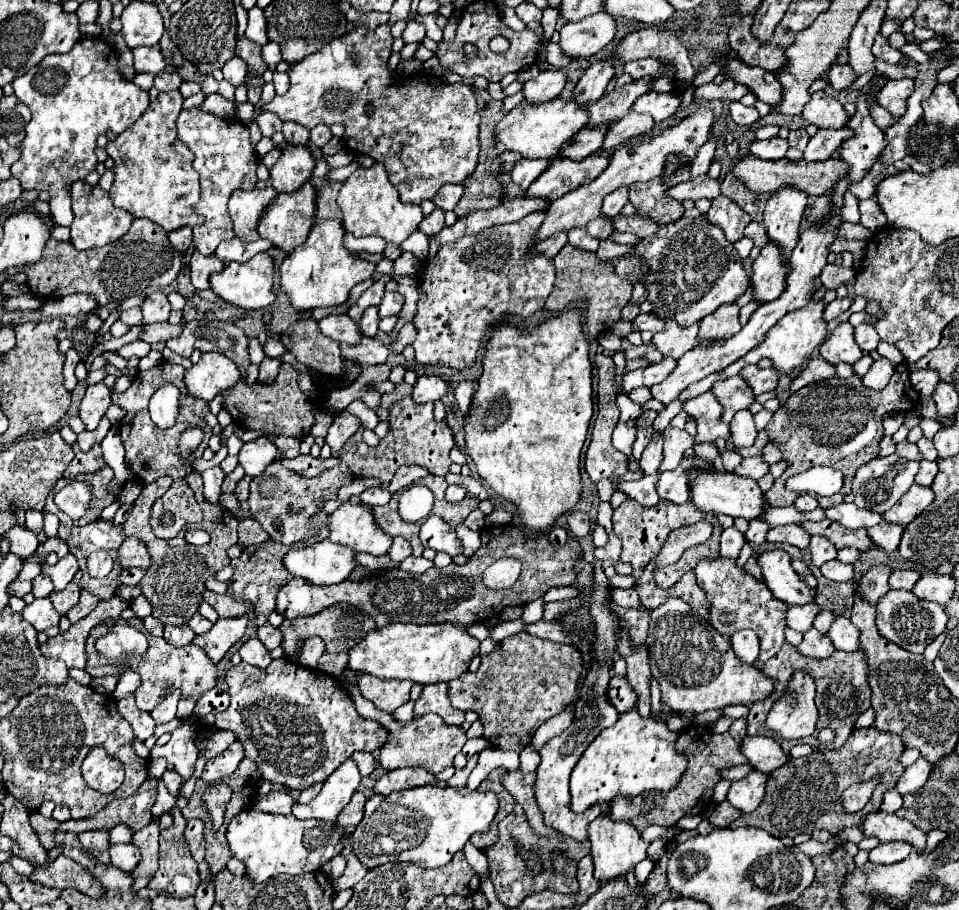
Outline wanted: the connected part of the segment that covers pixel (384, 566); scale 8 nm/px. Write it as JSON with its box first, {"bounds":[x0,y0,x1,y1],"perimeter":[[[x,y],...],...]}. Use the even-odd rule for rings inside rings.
{"bounds":[357,554,397,570],"perimeter":[[[359,554],[357,556],[357,564],[359,566],[365,566],[369,570],[391,570],[391,568],[397,568],[397,564],[387,556],[371,556],[371,554]]]}

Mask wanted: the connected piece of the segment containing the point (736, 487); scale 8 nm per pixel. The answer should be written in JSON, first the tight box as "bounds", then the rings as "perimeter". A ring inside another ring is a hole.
{"bounds":[691,470,767,520],"perimeter":[[[701,470],[701,472],[693,472],[691,484],[693,484],[691,486],[691,490],[693,490],[691,500],[703,512],[729,514],[733,518],[743,516],[747,520],[753,520],[753,518],[761,518],[763,510],[767,506],[767,500],[763,496],[757,480],[753,480],[753,478],[737,476],[737,474],[731,474],[731,472],[707,472],[707,470]]]}

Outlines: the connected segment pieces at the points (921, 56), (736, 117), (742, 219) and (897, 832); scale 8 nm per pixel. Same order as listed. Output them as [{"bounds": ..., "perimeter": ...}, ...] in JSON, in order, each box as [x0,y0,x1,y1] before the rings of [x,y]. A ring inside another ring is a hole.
[{"bounds":[900,42,929,63],"perimeter":[[[908,42],[900,51],[918,63],[928,62],[929,60],[927,54],[921,50],[919,45],[912,42]]]},{"bounds":[729,102,759,126],"perimeter":[[[731,102],[729,110],[731,110],[731,118],[733,118],[735,124],[745,126],[745,124],[753,124],[753,122],[759,120],[759,112],[755,108],[743,106],[741,102]]]},{"bounds":[707,196,751,242],"perimeter":[[[719,196],[711,204],[707,212],[707,220],[719,226],[727,234],[729,242],[737,242],[743,238],[743,230],[751,222],[751,216],[743,212],[731,198]]]},{"bounds":[861,812,927,850],"perimeter":[[[875,812],[865,818],[861,824],[865,830],[865,836],[877,836],[881,842],[895,842],[903,840],[909,842],[915,850],[925,850],[927,834],[913,826],[909,820],[899,818],[895,814],[887,812]]]}]

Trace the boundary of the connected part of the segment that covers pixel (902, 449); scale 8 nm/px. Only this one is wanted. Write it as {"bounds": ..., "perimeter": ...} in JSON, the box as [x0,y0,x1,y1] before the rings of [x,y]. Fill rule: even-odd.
{"bounds":[897,440,923,460],"perimeter":[[[907,440],[897,444],[897,454],[903,456],[903,458],[907,458],[907,460],[921,460],[923,458],[921,452],[919,452],[919,448],[917,448],[917,444],[911,444]]]}

